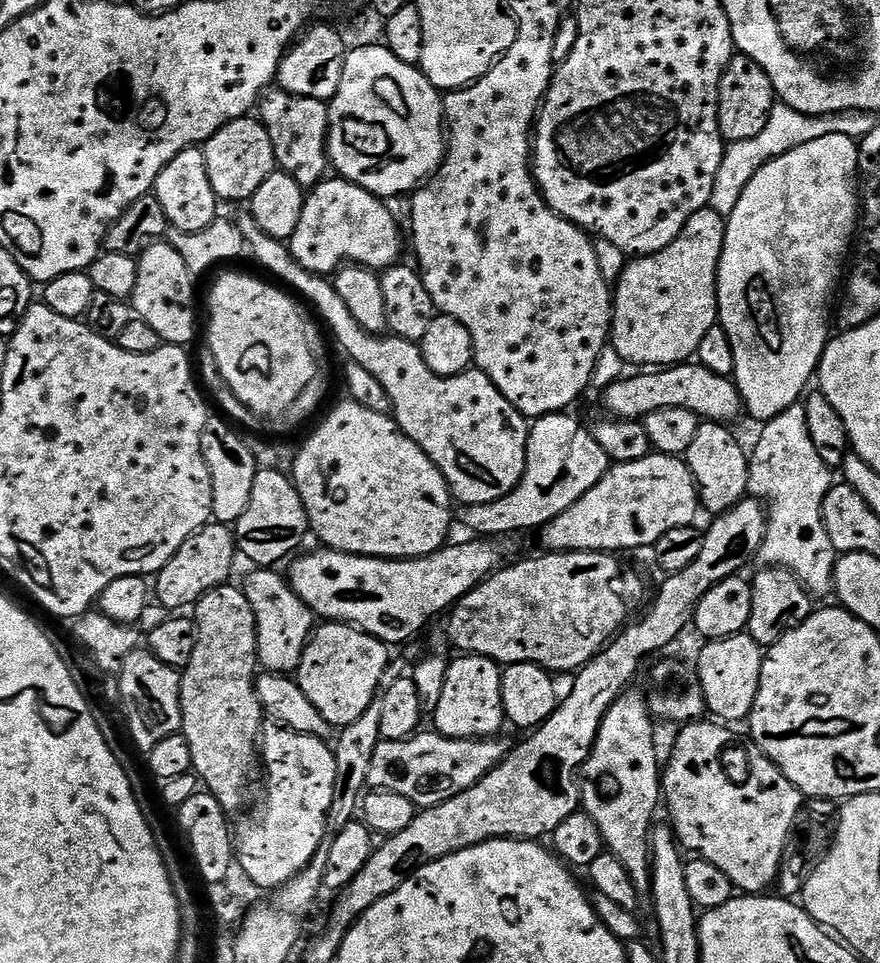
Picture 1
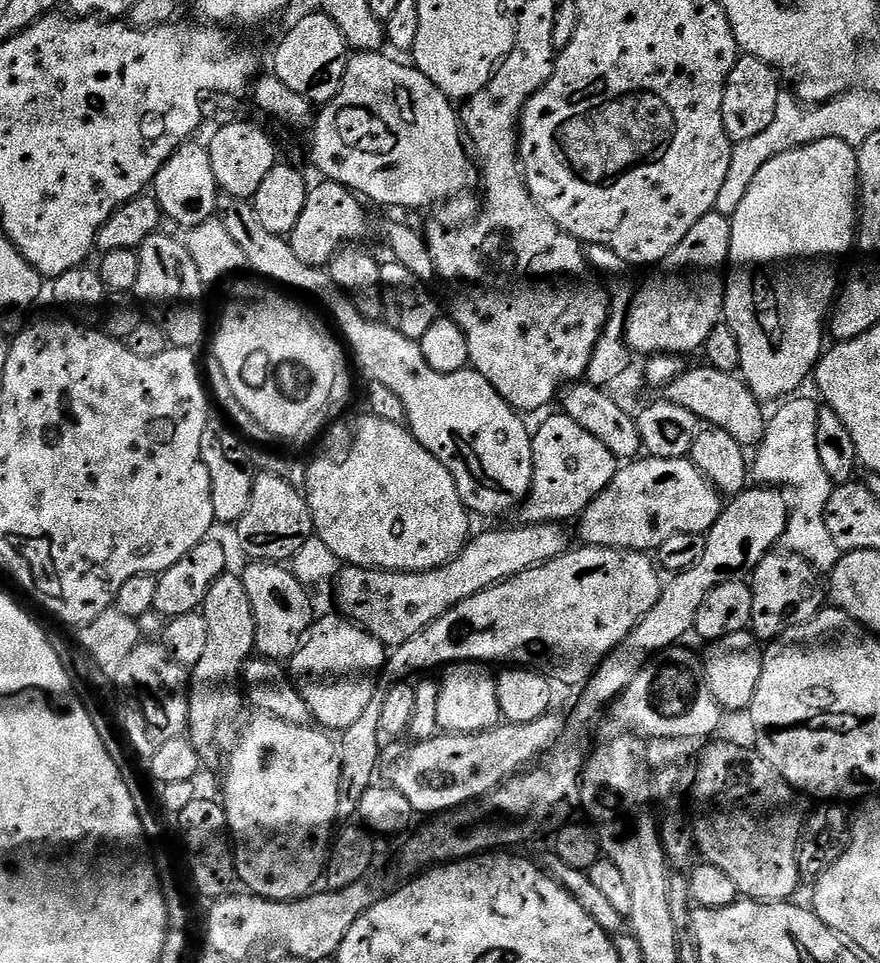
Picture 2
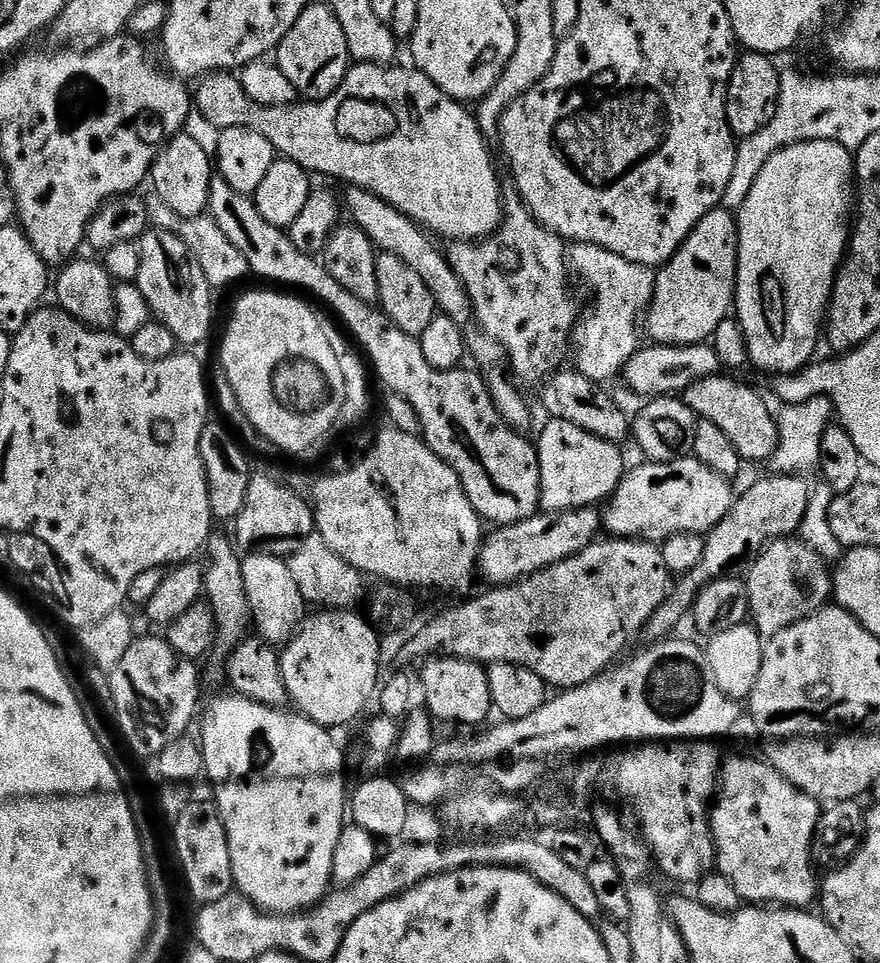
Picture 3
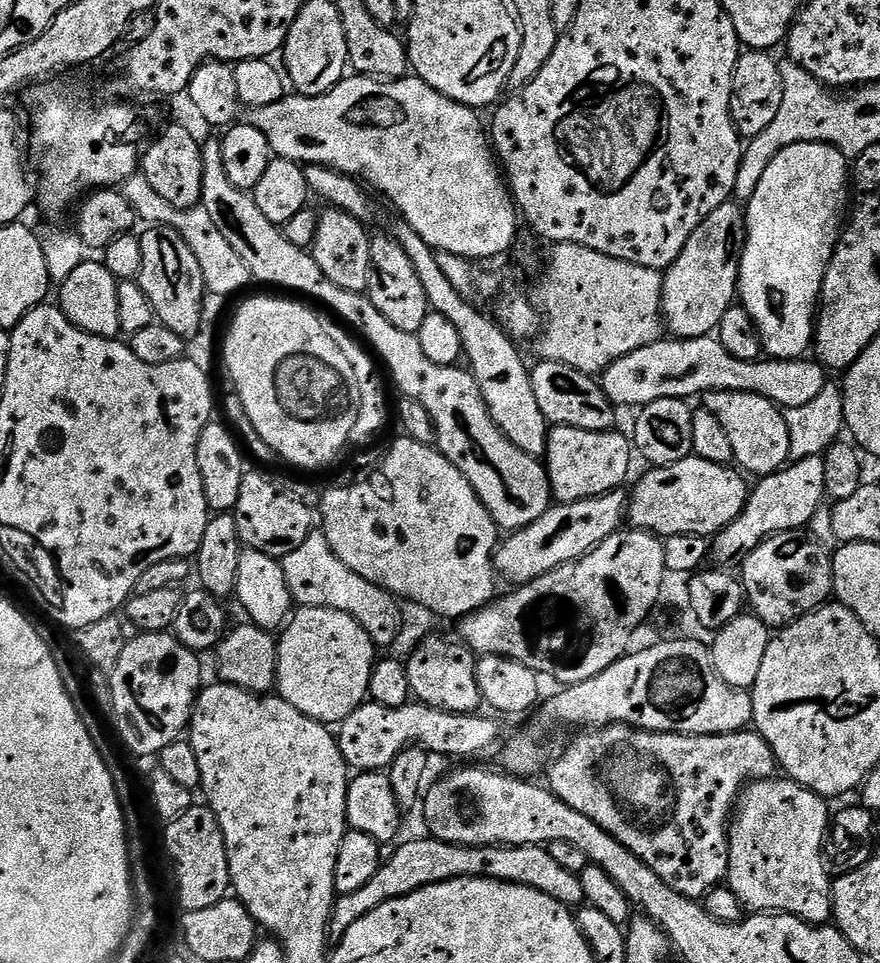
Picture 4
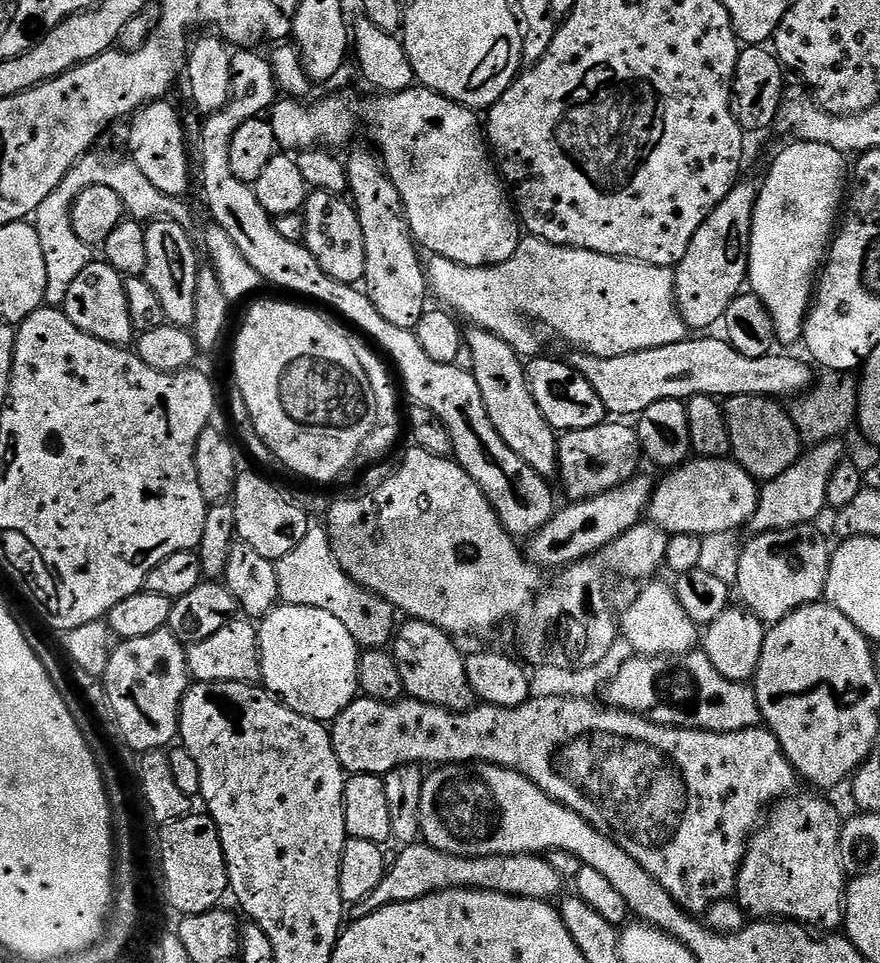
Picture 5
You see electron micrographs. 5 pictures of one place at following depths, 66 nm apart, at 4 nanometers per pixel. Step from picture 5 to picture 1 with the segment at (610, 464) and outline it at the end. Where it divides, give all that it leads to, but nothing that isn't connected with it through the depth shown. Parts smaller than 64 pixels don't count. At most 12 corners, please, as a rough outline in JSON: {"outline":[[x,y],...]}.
{"outline":[[564,412],[537,416],[520,484],[463,509],[480,538],[539,530],[610,467]]}

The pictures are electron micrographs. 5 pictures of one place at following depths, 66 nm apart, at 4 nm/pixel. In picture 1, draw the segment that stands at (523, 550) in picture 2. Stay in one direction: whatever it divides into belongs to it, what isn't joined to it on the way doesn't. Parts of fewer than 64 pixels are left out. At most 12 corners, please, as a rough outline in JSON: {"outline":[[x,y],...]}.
{"outline":[[491,539],[417,560],[319,550],[290,583],[389,646],[501,567]]}

